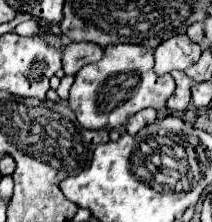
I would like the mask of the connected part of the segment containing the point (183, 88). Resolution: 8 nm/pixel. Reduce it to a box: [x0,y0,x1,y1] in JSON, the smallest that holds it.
[166,70,192,110]

